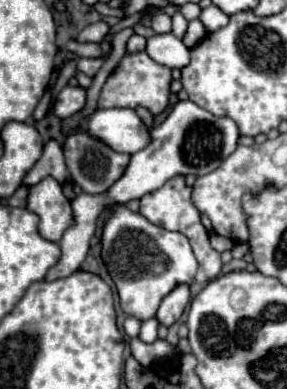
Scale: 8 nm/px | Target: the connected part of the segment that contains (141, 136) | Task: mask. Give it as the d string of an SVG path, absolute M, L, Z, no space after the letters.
M96 109L86 125L88 135L118 153L134 155L148 145L150 133L132 109Z

